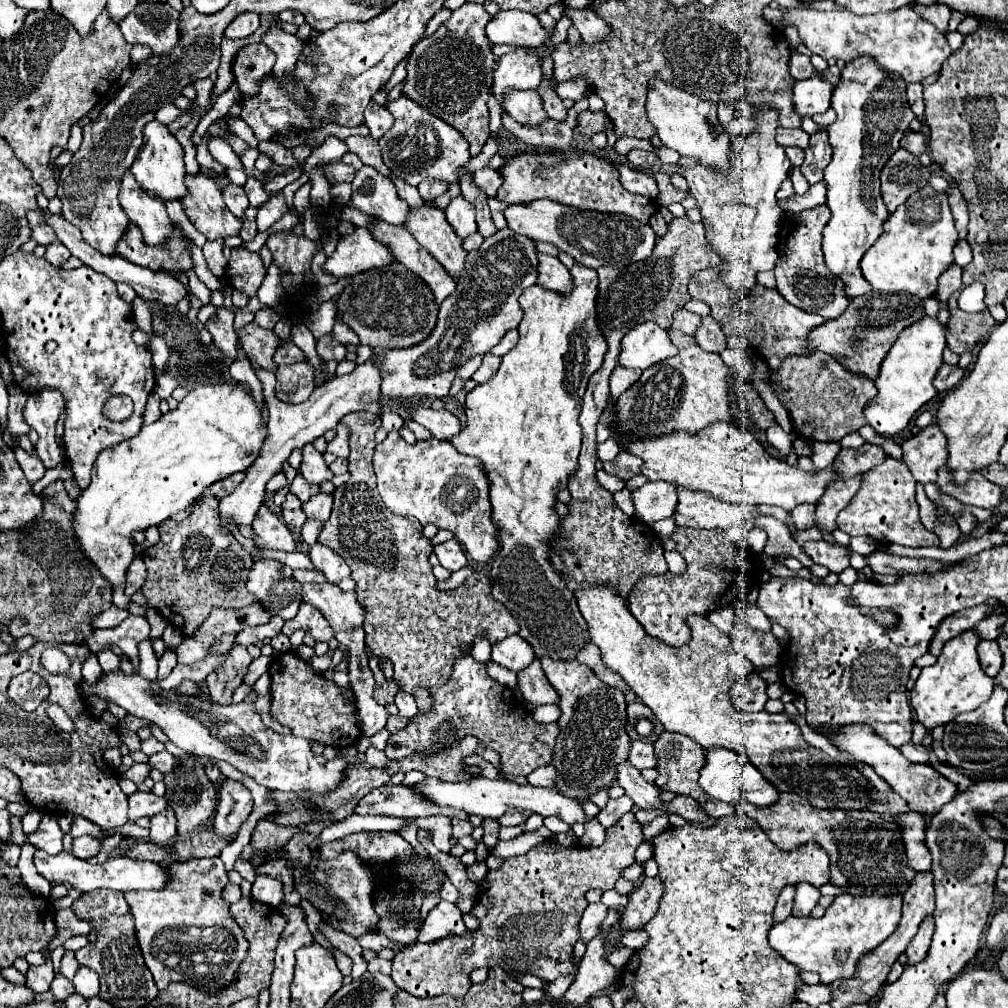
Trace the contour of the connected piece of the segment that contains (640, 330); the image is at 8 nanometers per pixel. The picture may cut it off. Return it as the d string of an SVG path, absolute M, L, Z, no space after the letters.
M643 322L629 330L621 340L619 364L625 368L645 370L677 354L669 334L657 322Z

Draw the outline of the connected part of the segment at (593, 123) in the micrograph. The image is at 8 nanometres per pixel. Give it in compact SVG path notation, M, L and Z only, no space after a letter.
M583 110L579 114L579 130L585 136L593 136L595 132L603 132L605 124L609 124L609 118L605 112L591 112L591 110Z

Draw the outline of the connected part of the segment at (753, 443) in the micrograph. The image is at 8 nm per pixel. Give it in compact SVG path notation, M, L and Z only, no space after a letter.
M715 422L695 436L687 432L673 432L647 442L627 440L625 448L645 460L641 474L649 480L667 480L691 490L703 490L725 502L743 502L753 506L769 504L781 506L789 512L803 502L815 504L827 486L839 476L833 464L807 474L797 464L789 466L785 460L769 458L763 444L753 438L751 432L725 422Z

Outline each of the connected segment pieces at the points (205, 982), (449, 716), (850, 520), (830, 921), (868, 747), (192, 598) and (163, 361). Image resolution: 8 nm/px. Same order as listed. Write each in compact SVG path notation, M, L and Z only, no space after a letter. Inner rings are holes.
M215 856L171 864L169 868L175 880L163 890L125 892L145 964L159 990L165 990L171 982L187 982L209 994L219 992L235 982L249 950L243 930L231 918L229 904L221 898L221 890L229 882L225 866ZM189 928L197 928L199 932L187 932Z
M467 652L465 656L461 656L459 660L455 660L455 670L451 674L451 680L443 686L437 686L437 688L431 688L429 690L433 694L433 710L423 714L423 716L417 716L407 728L395 732L389 736L389 742L387 742L387 748L385 748L385 754L389 760L403 760L411 754L437 754L439 750L447 750L453 746L453 742L459 742L457 738L463 738L463 736L477 736L485 748L491 748L495 752L499 752L501 756L501 772L503 774L511 774L511 776L529 776L535 768L539 766L547 766L551 762L551 756L553 756L553 746L555 746L555 740L559 736L559 726L553 722L553 724L539 724L533 720L533 716L527 712L527 708L521 704L521 700L515 698L513 690L495 682L487 670L485 670L485 664L479 664L471 658L471 654Z
M887 458L881 466L865 472L863 486L851 500L851 506L847 506L847 510L837 516L837 528L851 536L867 534L881 544L893 542L901 546L939 546L939 538L929 532L919 518L911 518L911 510L915 510L915 506L915 478L911 476L903 460Z
M839 894L821 918L789 916L771 928L769 944L789 962L803 970L819 972L821 982L829 984L839 978L855 976L857 962L867 952L883 944L901 920L901 894L895 896L849 896Z
M845 726L841 730L841 736L837 738L835 746L839 750L845 750L849 754L853 754L859 762L869 764L905 802L911 810L923 814L923 816L933 816L941 810L943 804L951 802L955 798L955 794L959 792L957 786L953 782L949 782L947 778L943 778L937 770L933 770L929 764L913 764L907 758L903 758L903 754L889 746L883 738L875 736L873 730L869 730L867 726Z
M213 494L201 496L185 520L165 520L159 532L159 544L143 552L147 580L141 592L147 604L157 608L169 624L181 628L183 634L191 634L209 616L213 606L245 608L255 602L255 596L245 588L253 560L237 540L229 540L223 532Z
M155 336L151 340L151 346L149 346L151 354L153 354L153 368L157 370L157 374L165 372L167 370L167 358L169 358L169 350L167 350L167 344L161 336Z

